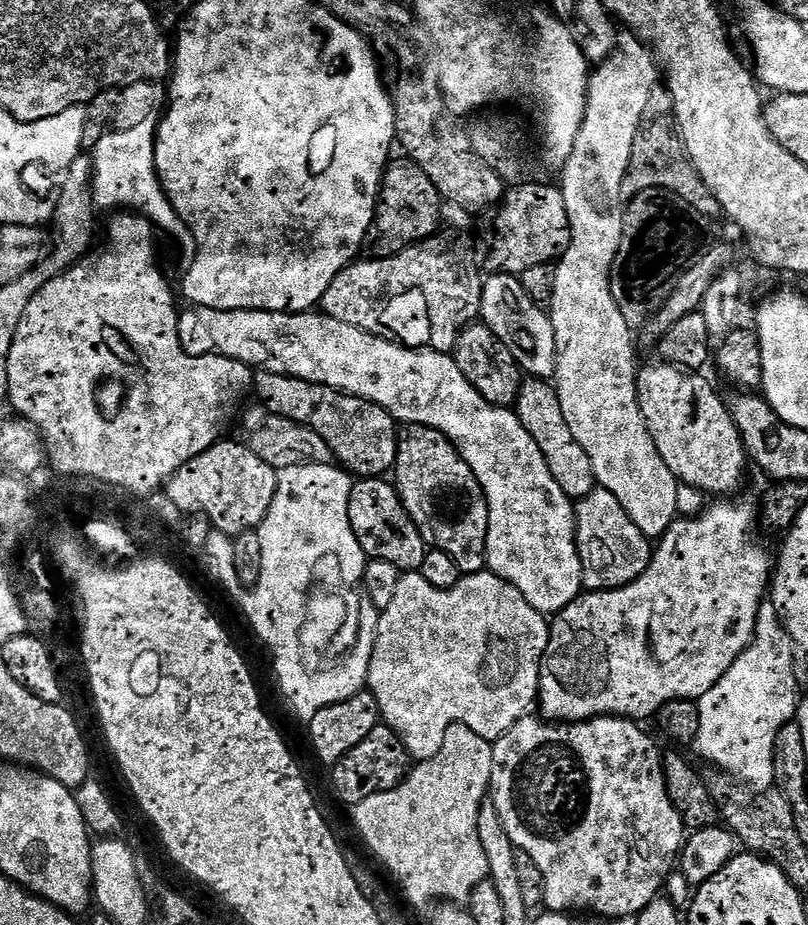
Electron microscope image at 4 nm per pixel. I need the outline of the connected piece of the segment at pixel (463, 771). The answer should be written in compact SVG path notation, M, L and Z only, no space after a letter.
M452 724L442 738L442 750L429 760L419 761L394 790L370 794L352 809L352 820L368 848L396 875L404 887L404 896L416 908L427 904L447 902L457 906L467 905L470 894L478 882L489 879L486 854L478 839L478 814L486 802L492 783L493 741L482 738L465 724Z

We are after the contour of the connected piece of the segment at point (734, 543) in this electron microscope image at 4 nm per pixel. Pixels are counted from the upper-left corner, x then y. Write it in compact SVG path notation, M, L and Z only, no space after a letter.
M720 498L709 503L699 515L687 518L677 518L672 521L664 535L659 537L652 553L652 561L648 569L634 582L625 588L611 588L605 592L585 591L576 597L570 606L555 613L550 624L546 654L540 667L540 695L538 697L538 712L549 722L575 722L577 720L592 720L595 716L622 716L637 722L644 722L647 716L655 717L666 706L666 702L675 700L695 700L710 690L734 666L734 662L748 649L752 635L756 629L756 611L759 610L774 571L773 553L768 553L762 545L756 544L755 532L758 532L758 504L753 500L732 500L736 498Z

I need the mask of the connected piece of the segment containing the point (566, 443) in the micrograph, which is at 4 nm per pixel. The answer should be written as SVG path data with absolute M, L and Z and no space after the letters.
M525 379L516 395L514 411L522 426L526 426L526 430L534 438L534 442L538 442L546 458L546 466L550 466L550 474L554 474L554 482L562 486L565 494L572 497L573 501L579 502L597 487L596 478L592 475L590 458L586 458L586 450L574 443L568 433L566 418L562 418L562 402L558 402L555 387L549 381Z

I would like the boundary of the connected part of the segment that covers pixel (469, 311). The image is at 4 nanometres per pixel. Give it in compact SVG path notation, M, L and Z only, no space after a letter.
M437 234L421 244L411 244L393 256L372 258L376 260L360 258L349 264L338 273L334 282L330 282L321 297L319 307L323 315L338 318L338 322L347 322L349 326L358 326L358 330L366 330L384 340L395 340L405 348L451 353L461 330L480 316L484 280L471 242L464 236L444 235Z

